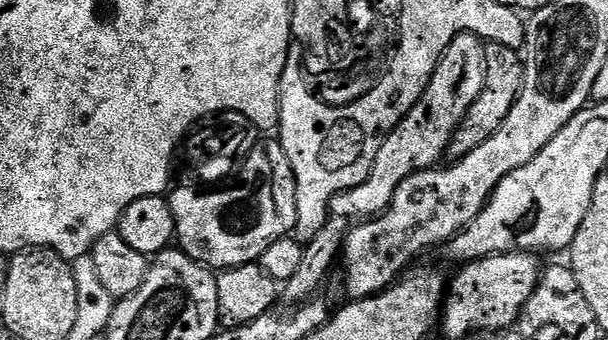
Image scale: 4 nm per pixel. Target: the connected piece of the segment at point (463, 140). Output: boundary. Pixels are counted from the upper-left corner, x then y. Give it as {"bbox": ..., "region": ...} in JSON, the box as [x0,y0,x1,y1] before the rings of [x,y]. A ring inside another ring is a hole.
{"bbox":[448,43,524,159],"region":[[[492,43],[487,46],[486,52],[488,70],[484,80],[484,89],[466,111],[462,124],[456,128],[456,133],[448,145],[449,158],[459,159],[470,155],[470,151],[482,147],[482,143],[486,143],[486,139],[490,139],[490,135],[494,135],[494,131],[502,127],[506,115],[510,115],[520,89],[524,85],[524,62],[517,50],[506,47],[503,43]]]}

